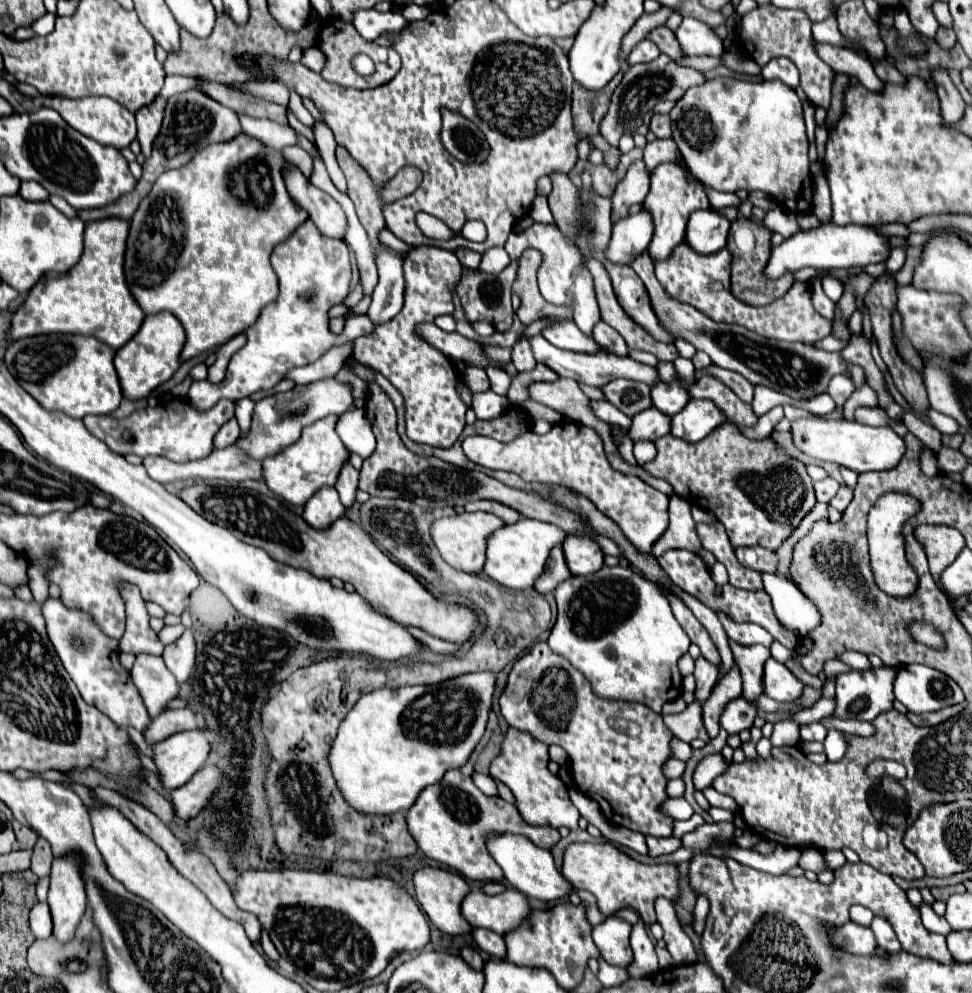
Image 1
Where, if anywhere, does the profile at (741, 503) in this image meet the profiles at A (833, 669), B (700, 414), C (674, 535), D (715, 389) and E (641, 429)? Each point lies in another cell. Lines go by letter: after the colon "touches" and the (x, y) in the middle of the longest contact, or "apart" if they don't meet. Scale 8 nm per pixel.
A: apart
B: touches (697, 441)
C: touches (683, 498)
D: touches (732, 423)
E: touches (661, 437)

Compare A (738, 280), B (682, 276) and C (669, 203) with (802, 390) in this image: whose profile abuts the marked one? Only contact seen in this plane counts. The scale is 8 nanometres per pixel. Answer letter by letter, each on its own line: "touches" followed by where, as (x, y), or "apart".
A: apart
B: touches (721, 321)
C: touches (649, 258)

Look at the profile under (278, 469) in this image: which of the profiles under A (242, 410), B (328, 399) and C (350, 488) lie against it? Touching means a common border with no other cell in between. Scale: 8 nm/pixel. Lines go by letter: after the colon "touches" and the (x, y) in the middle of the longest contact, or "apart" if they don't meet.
A: apart
B: touches (300, 435)
C: touches (339, 471)

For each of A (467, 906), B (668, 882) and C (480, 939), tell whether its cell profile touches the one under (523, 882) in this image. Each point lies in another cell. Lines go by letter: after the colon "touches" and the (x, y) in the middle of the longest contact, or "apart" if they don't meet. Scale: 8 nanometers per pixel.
A: touches (518, 891)
B: touches (566, 879)
C: apart

